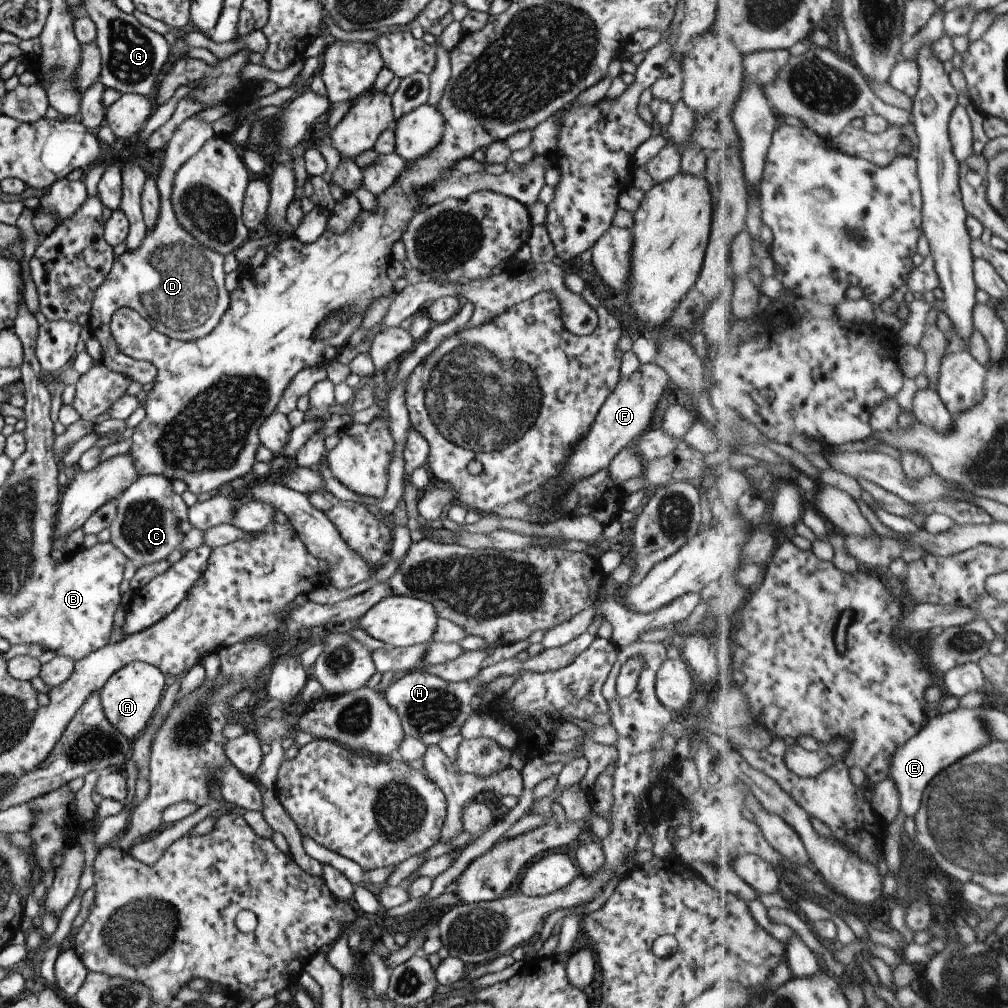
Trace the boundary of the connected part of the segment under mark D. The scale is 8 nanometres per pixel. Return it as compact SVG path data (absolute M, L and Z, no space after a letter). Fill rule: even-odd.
M195 115L186 118L176 128L172 140L165 147L164 161L159 166L156 179L160 193L160 214L156 226L147 230L142 244L134 252L126 250L115 258L110 274L100 283L93 298L87 327L102 346L101 364L138 384L156 381L158 370L152 362L130 358L119 350L110 331L111 316L115 311L130 307L139 312L154 330L168 338L190 341L210 334L228 310L230 297L224 286L226 256L202 246L190 232L186 232L186 228L180 226L170 198L174 176L182 163L194 156L213 135L212 123L204 122Z

